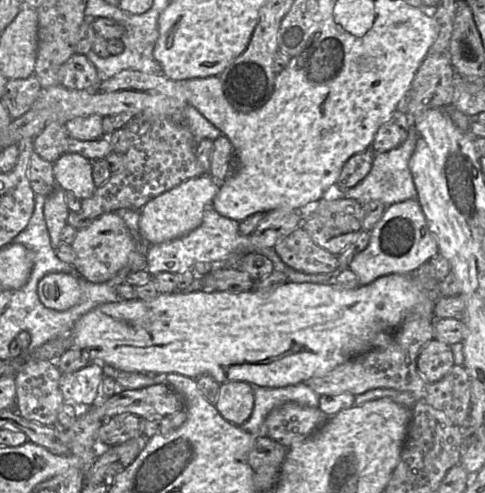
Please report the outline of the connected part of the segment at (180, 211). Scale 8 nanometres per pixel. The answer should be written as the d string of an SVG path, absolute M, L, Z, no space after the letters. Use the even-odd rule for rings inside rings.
M210 175L188 179L178 186L150 200L140 210L139 230L148 245L168 242L196 229L203 220L204 211L219 191L220 182Z

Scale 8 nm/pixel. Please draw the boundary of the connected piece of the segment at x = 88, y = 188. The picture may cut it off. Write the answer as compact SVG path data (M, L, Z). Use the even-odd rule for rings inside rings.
M64 153L53 163L56 185L73 193L79 200L90 198L96 187L92 178L92 161L77 153Z

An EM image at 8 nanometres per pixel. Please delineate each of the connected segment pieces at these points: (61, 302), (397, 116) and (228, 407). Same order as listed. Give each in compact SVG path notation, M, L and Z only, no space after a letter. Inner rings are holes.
M61 272L46 274L38 283L37 294L46 308L68 310L80 300L80 276Z
M403 109L395 111L377 131L371 148L375 153L382 153L400 146L408 137L409 127L408 114Z
M230 381L220 385L215 406L230 423L240 426L251 417L255 405L252 386L244 381Z

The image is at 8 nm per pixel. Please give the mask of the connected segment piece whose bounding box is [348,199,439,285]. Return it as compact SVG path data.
M408 199L386 207L380 220L370 231L366 248L349 263L360 285L367 285L388 274L410 274L438 253L436 237L430 232L417 199Z

